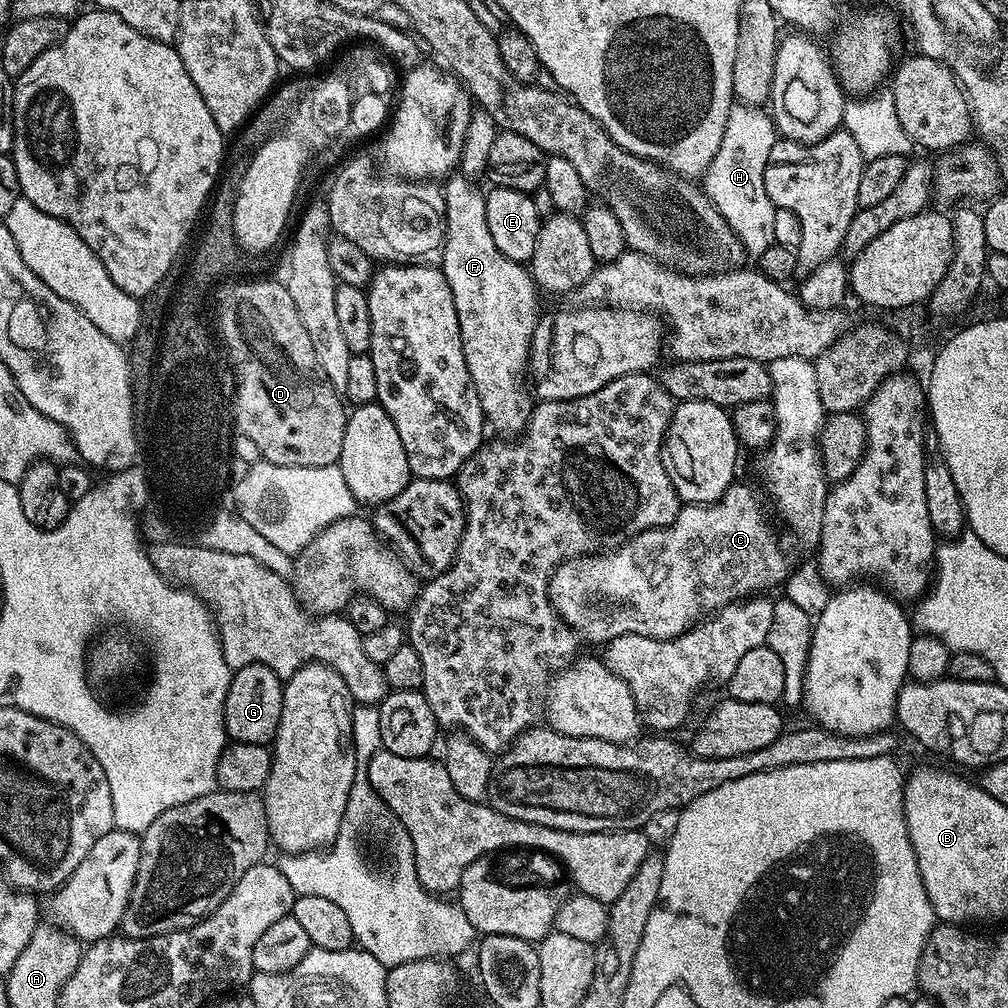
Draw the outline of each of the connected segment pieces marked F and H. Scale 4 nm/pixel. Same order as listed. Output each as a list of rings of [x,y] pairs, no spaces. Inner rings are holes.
[[[452,174],[443,181],[444,201],[446,202],[446,242],[444,243],[444,255],[442,257],[442,271],[446,282],[450,286],[450,294],[454,298],[454,310],[458,314],[458,326],[460,327],[460,337],[462,338],[462,350],[466,354],[466,366],[470,370],[470,378],[476,387],[478,398],[482,402],[482,410],[486,417],[487,423],[497,428],[500,434],[520,434],[528,426],[528,420],[532,416],[534,409],[534,400],[524,389],[524,380],[526,384],[526,373],[530,368],[530,357],[532,354],[532,339],[536,333],[542,319],[540,313],[540,296],[538,285],[532,279],[532,273],[519,260],[511,260],[506,258],[506,254],[502,254],[502,250],[498,250],[498,246],[494,246],[494,237],[490,235],[490,226],[486,226],[486,202],[484,201],[485,193],[480,192],[480,188],[476,184],[471,184],[469,177],[464,174]]]
[[[733,103],[726,118],[722,146],[718,146],[714,162],[710,162],[702,177],[704,192],[712,199],[722,218],[726,218],[726,222],[736,231],[745,253],[752,258],[758,258],[776,243],[774,238],[776,208],[770,202],[770,194],[766,194],[764,175],[770,150],[776,145],[777,139],[776,123],[763,107]]]

